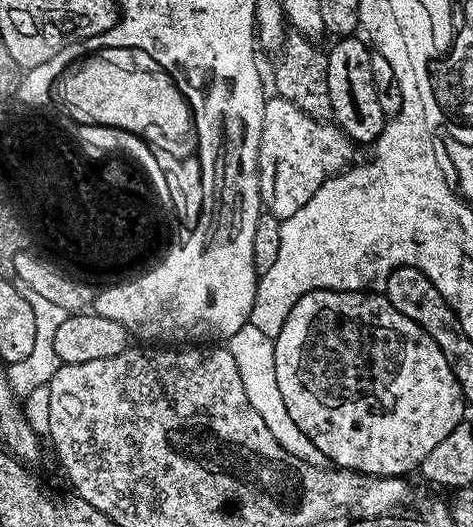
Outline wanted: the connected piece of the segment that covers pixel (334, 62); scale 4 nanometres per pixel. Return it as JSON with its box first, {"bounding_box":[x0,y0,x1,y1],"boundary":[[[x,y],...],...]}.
{"bounding_box":[327,35,387,143],"boundary":[[[357,35],[342,37],[334,40],[333,46],[328,46],[327,87],[331,91],[332,120],[337,128],[354,143],[372,143],[385,130],[387,118],[383,107],[379,107],[379,95],[375,95],[375,75],[371,75],[373,53],[370,46],[359,38]]]}

